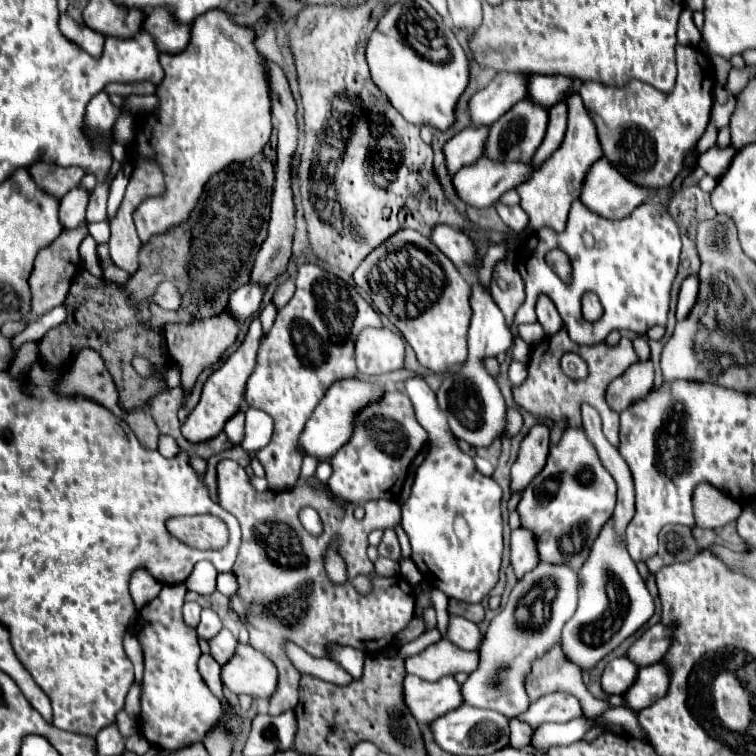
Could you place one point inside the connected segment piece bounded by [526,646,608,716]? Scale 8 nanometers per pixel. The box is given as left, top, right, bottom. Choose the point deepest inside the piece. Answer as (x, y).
(553, 672)

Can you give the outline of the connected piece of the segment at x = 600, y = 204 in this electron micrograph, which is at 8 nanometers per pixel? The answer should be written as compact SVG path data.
M596 160L582 182L580 202L604 218L620 220L648 196L650 192L644 192L644 188L628 184L628 180L624 180L624 176L620 176L616 168L608 164L608 160Z

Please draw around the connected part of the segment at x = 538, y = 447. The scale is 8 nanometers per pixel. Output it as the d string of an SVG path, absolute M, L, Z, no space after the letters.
M536 424L524 436L518 458L510 472L510 494L522 492L544 468L548 456L548 438L550 438L550 430L542 424Z

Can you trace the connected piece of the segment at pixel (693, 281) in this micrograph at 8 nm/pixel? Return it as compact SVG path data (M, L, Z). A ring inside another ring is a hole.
M692 274L682 282L682 288L678 294L678 308L676 308L676 320L678 322L682 322L690 314L690 310L694 308L696 298L698 298L698 288L700 288L698 274Z

